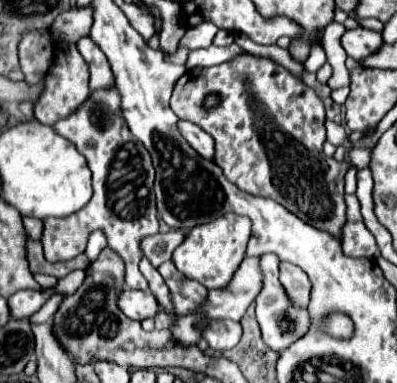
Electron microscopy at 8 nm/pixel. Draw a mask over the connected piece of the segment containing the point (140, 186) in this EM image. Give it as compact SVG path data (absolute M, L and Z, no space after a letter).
M116 87L96 89L90 93L86 103L78 107L72 115L56 121L56 133L64 139L72 141L86 157L86 163L92 171L92 199L78 213L70 217L46 217L42 219L42 245L44 257L48 263L70 261L76 255L84 253L88 235L94 229L102 229L108 239L108 247L116 251L126 263L126 285L132 289L148 291L148 281L138 269L138 261L142 257L140 239L158 233L158 217L156 217L156 201L154 201L154 167L150 161L150 153L144 145L130 133L122 111L120 111L120 93Z

